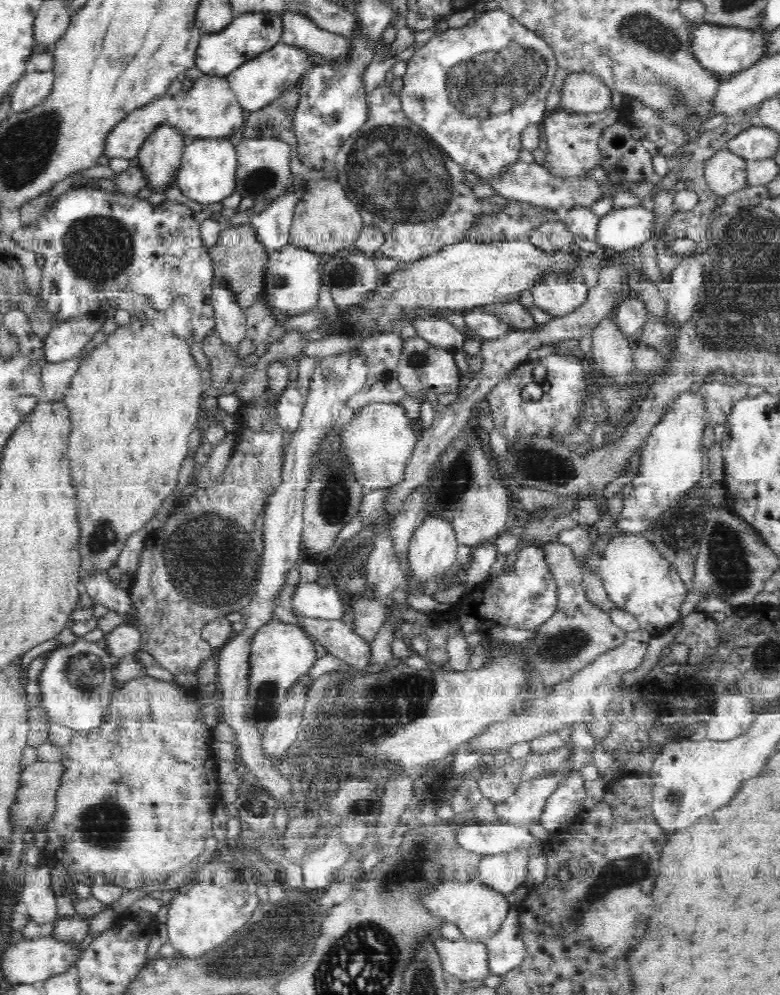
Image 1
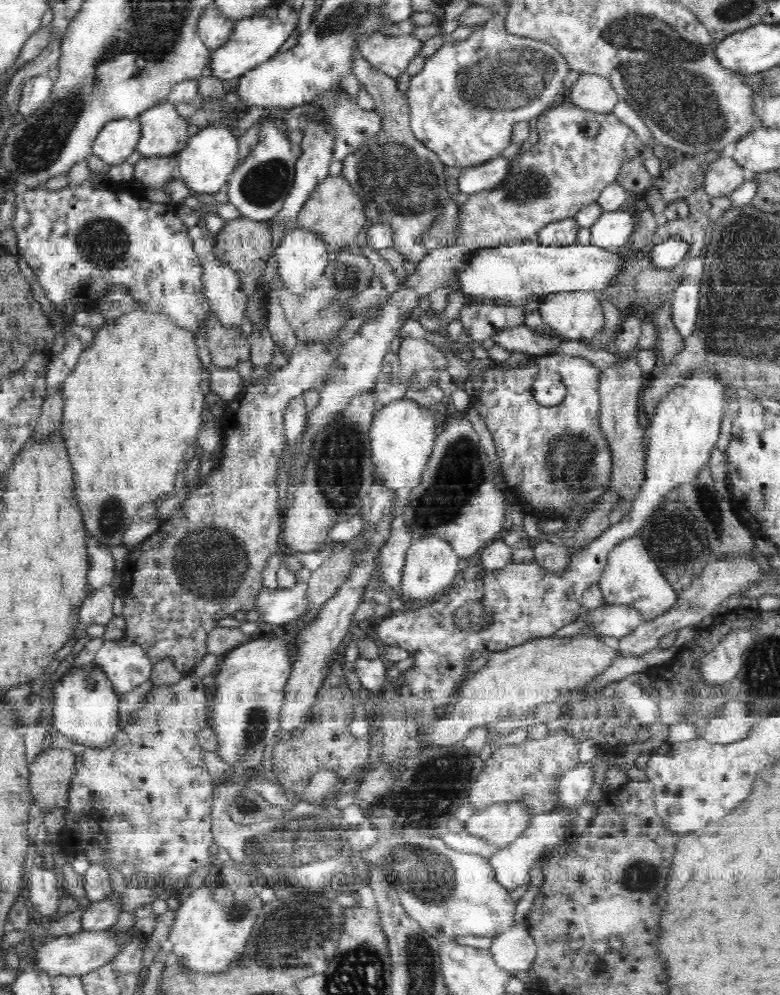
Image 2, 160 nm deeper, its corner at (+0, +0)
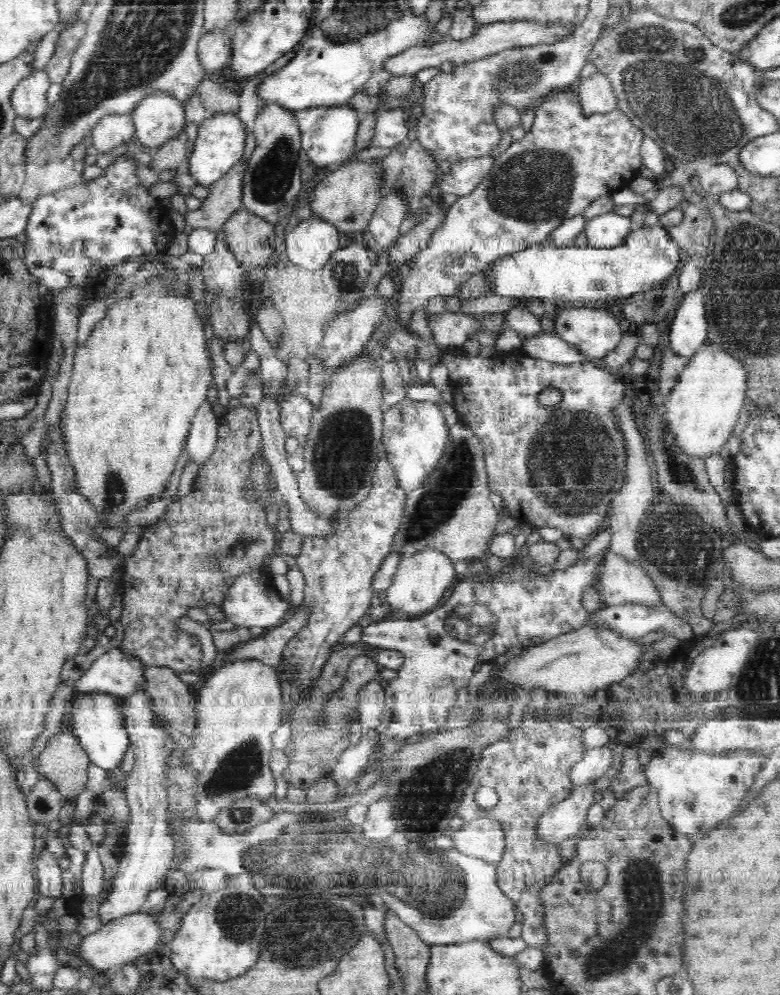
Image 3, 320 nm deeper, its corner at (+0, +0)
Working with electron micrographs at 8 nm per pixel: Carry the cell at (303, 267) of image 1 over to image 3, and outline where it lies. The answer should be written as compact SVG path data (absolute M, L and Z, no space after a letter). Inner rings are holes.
M311 217L307 221L298 223L294 228L287 230L285 234L285 252L287 260L292 265L302 271L322 270L332 253L338 249L338 231L328 223L324 223L316 218Z

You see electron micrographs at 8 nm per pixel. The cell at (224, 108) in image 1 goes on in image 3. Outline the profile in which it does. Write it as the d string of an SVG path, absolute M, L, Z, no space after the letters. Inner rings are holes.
M133 115L103 116L91 135L92 145L98 154L106 154L122 144L130 144L135 133Z

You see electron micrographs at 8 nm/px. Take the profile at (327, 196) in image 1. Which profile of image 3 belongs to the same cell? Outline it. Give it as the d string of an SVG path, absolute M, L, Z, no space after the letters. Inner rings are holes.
M353 158L320 179L310 196L309 206L316 218L328 223L342 234L365 231L372 215L381 203L377 198L376 171L368 163L357 162Z

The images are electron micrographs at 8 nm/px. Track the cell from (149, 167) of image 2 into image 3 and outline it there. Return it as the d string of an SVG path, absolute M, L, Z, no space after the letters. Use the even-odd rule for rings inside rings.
M187 134L172 139L168 144L151 151L152 162L147 166L152 172L160 174L166 170L178 170L180 166L185 165L188 158L186 154Z

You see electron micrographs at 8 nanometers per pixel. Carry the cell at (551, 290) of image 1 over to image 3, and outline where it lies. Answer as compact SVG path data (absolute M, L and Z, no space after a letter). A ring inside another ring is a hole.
M561 305L554 314L554 331L587 360L601 361L618 344L623 334L616 317L604 306Z

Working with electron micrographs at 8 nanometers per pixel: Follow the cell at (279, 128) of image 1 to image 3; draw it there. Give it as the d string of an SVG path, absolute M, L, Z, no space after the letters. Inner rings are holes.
M243 157L232 165L220 180L209 187L209 196L202 206L184 215L187 224L195 228L221 230L225 220L235 212L242 211L242 180L248 163Z

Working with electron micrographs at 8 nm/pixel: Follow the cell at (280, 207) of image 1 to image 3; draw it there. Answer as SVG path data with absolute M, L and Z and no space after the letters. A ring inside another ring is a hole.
M348 106L312 107L292 111L292 118L300 130L300 146L305 156L305 170L310 174L341 159L352 158L352 149L359 128L357 113Z

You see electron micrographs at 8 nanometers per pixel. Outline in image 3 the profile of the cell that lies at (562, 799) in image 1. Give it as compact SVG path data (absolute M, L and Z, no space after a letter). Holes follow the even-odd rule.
M605 746L587 750L569 772L570 790L596 785L611 764L611 751Z

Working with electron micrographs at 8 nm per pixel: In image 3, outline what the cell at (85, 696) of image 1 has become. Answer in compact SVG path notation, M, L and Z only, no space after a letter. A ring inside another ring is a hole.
M75 689L68 708L68 728L70 735L74 735L80 747L87 752L89 761L103 769L119 766L130 744L123 719L122 701L107 692L84 692L82 689Z

